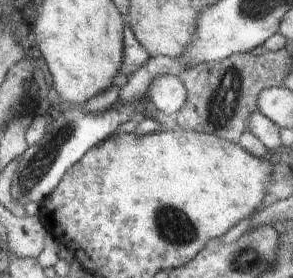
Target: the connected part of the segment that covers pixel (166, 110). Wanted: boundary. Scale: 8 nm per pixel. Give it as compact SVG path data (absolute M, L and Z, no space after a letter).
M157 75L151 80L144 100L153 102L159 112L172 118L185 106L187 90L178 76Z

